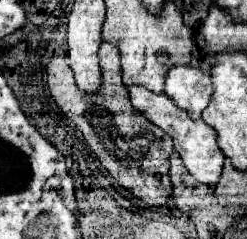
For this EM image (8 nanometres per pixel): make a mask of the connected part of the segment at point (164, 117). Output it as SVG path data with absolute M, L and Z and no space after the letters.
M142 85L128 87L128 93L130 93L132 105L140 113L144 113L148 121L160 125L160 129L164 129L172 137L174 147L180 153L188 173L194 179L198 179L200 183L206 183L206 185L214 187L218 177L220 177L220 173L222 173L222 163L224 163L222 149L218 147L218 141L216 141L216 131L210 125L206 125L202 119L200 121L192 121L188 117L188 113L184 113L184 109L176 107L176 103L166 93L152 93L146 87L142 87Z

